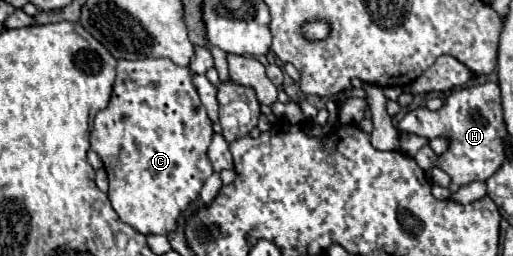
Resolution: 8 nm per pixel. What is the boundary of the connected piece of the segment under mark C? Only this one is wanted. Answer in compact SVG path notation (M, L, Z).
M166 57L138 61L120 59L116 65L116 81L110 103L106 109L98 111L90 141L108 173L108 199L120 219L142 235L168 235L174 231L178 215L192 199L198 197L204 181L214 173L206 155L212 133L212 121L200 105L188 67L180 67Z

